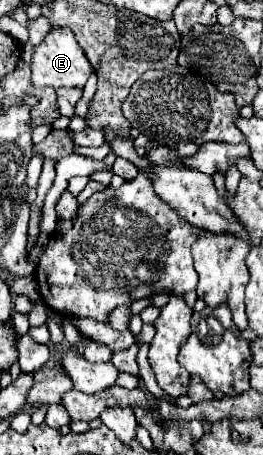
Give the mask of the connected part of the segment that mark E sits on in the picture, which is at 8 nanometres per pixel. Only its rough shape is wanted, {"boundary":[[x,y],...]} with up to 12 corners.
{"boundary":[[71,30],[35,48],[39,88],[85,88],[93,66]]}

